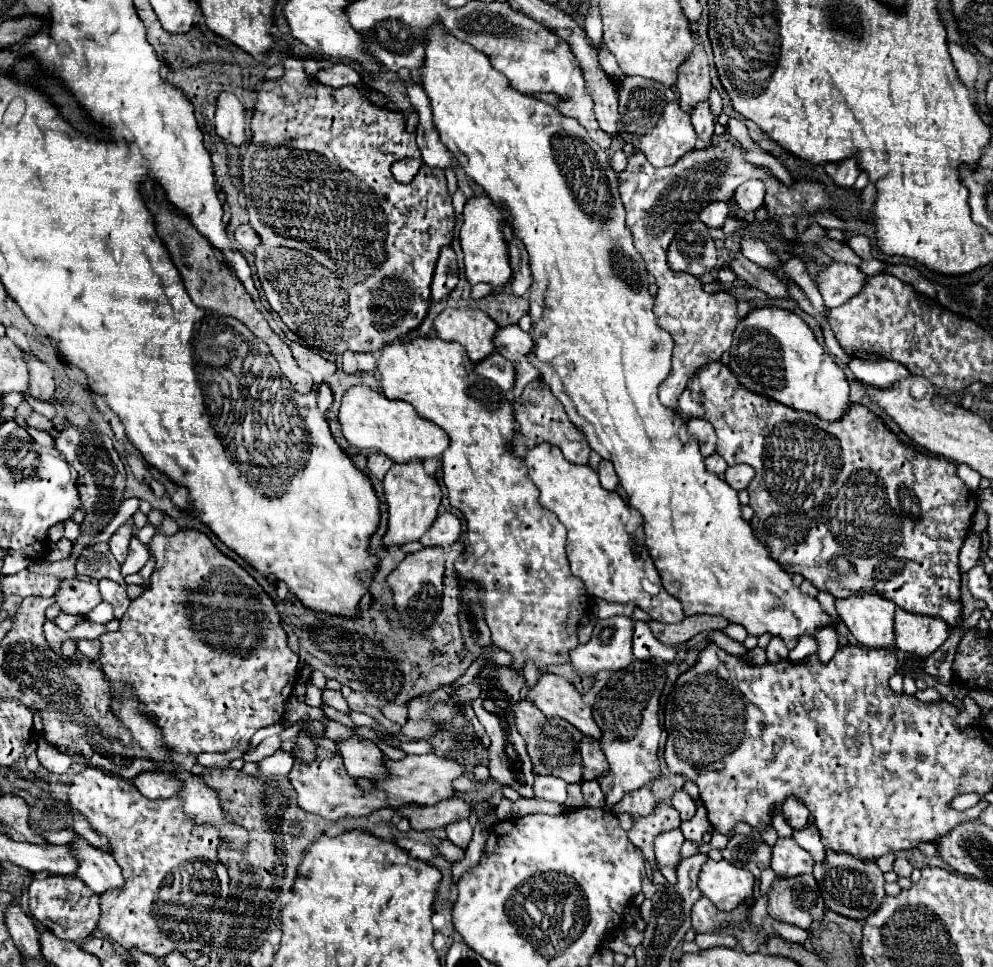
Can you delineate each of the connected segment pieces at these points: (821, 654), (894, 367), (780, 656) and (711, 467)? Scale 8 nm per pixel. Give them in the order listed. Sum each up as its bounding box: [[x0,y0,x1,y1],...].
[[816,626,838,664],[848,358,910,388],[765,636,788,663],[704,454,726,474]]

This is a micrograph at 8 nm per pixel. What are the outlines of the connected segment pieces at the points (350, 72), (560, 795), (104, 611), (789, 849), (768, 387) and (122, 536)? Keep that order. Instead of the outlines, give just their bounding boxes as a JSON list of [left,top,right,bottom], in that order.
[[314,64,362,88],[534,776,568,802],[87,601,114,624],[772,838,814,876],[728,308,852,422],[108,526,136,564]]

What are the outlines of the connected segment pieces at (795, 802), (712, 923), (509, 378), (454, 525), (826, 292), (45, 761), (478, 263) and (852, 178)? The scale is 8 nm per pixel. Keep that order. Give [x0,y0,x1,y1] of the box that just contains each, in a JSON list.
[[782,796,808,830],[692,898,748,932],[476,352,516,390],[420,512,460,546],[816,262,866,310],[36,742,72,774],[460,196,512,292],[824,160,860,190]]

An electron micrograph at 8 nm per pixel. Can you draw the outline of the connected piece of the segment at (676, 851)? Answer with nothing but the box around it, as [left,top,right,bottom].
[654,828,684,866]

